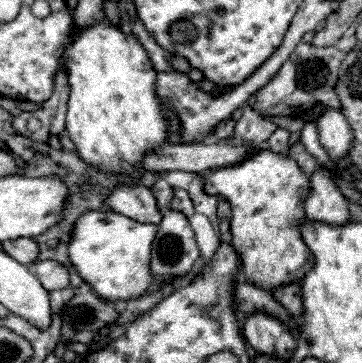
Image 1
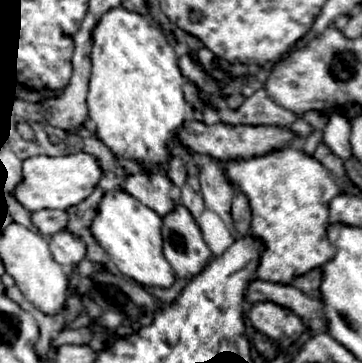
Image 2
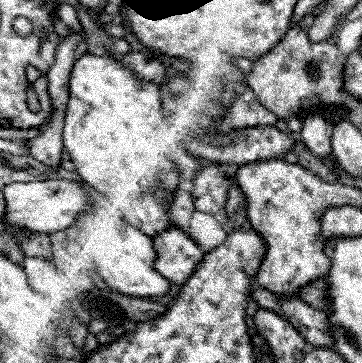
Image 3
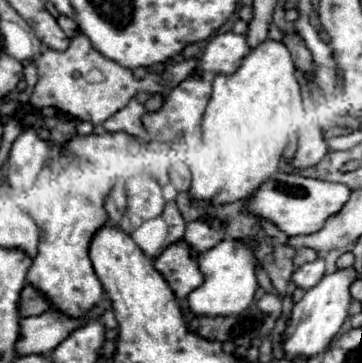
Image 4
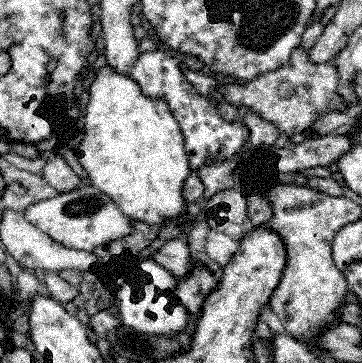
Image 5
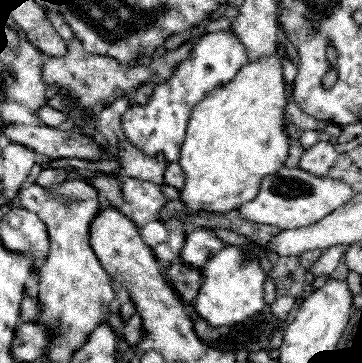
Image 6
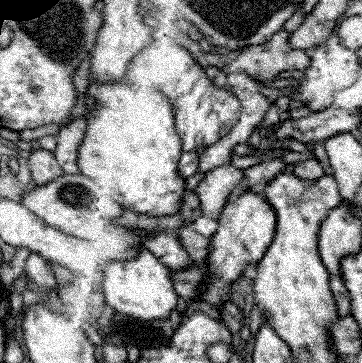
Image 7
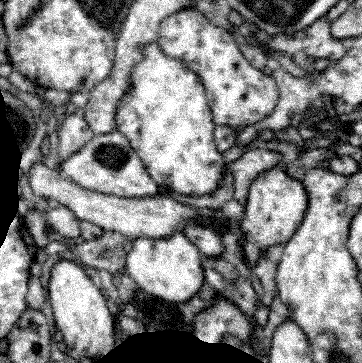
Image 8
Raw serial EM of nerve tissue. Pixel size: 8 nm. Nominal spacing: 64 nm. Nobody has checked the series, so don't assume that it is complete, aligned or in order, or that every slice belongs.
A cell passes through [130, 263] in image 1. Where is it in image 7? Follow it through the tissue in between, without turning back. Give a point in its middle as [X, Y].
[142, 289]

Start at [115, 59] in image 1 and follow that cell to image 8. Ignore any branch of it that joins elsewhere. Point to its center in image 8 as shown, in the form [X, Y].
[164, 116]

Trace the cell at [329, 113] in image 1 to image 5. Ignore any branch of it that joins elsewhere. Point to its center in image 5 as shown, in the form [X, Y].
[360, 169]

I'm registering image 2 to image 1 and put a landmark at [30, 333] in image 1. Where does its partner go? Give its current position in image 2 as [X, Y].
[31, 309]

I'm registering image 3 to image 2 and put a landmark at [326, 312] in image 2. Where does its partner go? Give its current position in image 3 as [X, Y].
[323, 325]

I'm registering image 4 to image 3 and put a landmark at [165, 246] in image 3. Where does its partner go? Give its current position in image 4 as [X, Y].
[193, 254]

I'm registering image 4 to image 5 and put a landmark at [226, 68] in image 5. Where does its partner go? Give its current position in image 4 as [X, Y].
[155, 53]

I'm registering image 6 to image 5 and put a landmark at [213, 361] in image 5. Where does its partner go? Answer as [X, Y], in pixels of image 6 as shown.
[177, 343]

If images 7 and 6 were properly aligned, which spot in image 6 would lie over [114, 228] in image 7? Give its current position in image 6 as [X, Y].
[245, 233]

